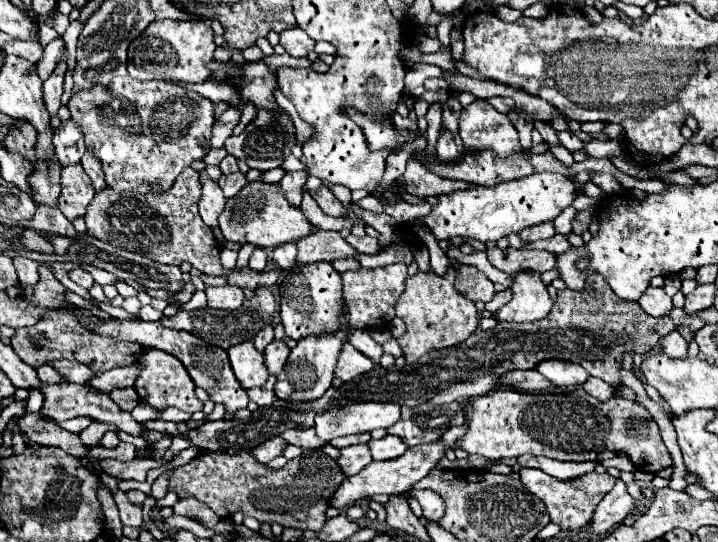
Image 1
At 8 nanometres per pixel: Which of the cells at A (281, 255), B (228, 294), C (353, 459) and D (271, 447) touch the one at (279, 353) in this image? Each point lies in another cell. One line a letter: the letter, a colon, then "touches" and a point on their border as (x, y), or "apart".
A: apart
B: apart
C: apart
D: apart

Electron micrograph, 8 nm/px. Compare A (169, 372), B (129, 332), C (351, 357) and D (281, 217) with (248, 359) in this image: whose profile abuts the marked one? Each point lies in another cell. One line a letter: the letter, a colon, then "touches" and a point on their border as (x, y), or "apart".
A: apart
B: touches (233, 371)
C: apart
D: apart

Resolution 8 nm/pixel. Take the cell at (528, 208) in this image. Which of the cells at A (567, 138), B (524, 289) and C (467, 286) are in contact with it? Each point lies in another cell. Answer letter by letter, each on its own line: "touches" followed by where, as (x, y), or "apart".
A: apart
B: apart
C: apart

